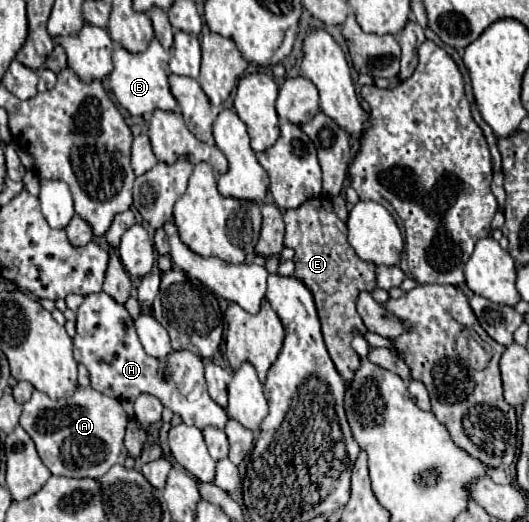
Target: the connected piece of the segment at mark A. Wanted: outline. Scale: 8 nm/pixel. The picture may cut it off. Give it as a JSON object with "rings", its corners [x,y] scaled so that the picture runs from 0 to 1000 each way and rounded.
{"rings":[[[146,739],[142,755],[115,766],[96,766],[81,751],[62,751],[59,766],[43,774],[43,793],[36,812],[47,820],[47,828],[62,839],[70,866],[81,881],[81,889],[93,897],[104,912],[127,912],[127,916],[191,916],[210,893],[233,889],[233,835],[244,797],[229,782],[229,770],[217,762],[206,762],[172,739],[157,743]]]}

